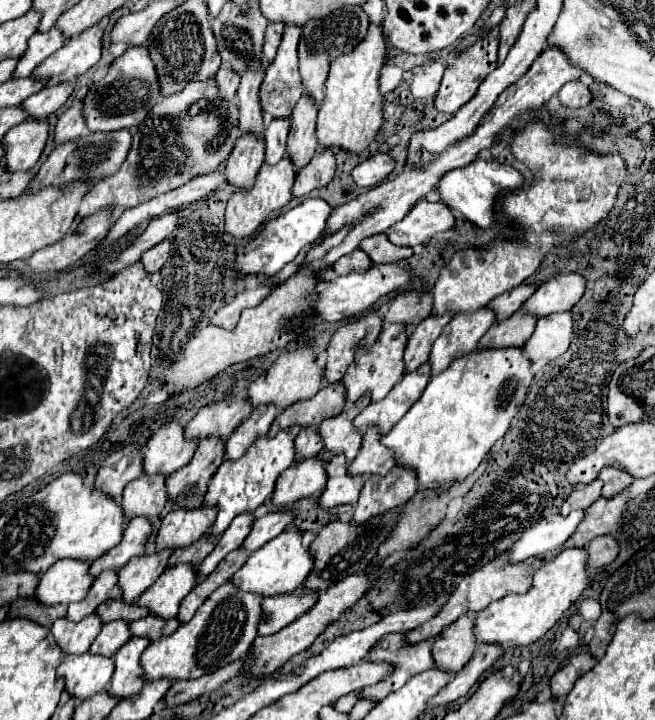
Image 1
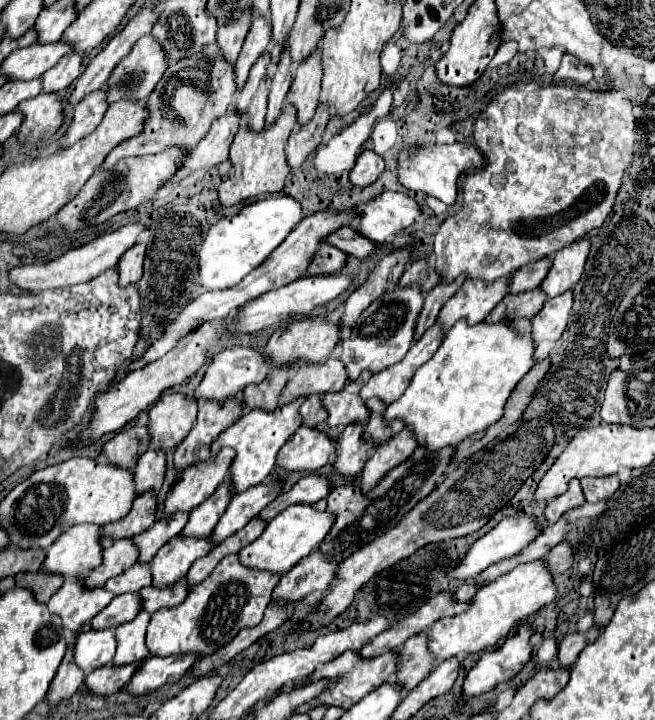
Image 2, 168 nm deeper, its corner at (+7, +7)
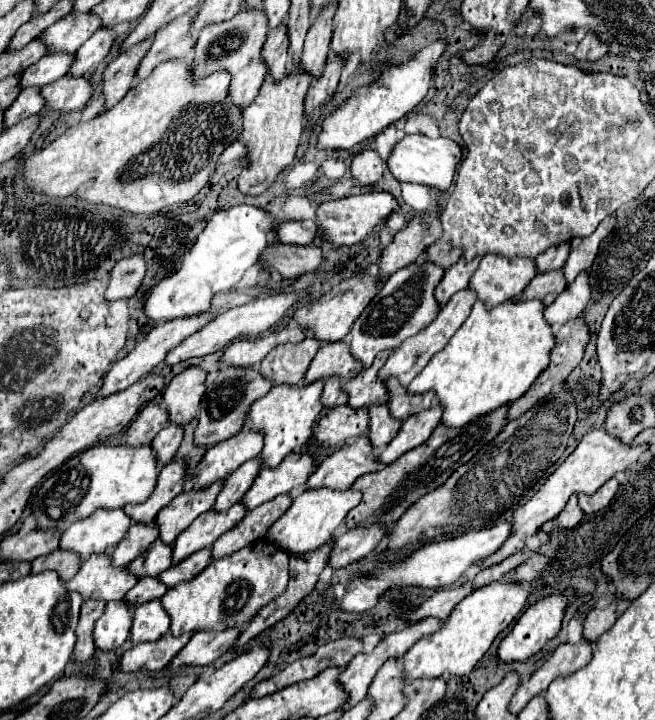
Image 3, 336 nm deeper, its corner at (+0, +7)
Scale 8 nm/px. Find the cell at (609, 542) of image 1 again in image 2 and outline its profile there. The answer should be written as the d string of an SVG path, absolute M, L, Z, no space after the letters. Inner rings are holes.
M562 542L550 550L550 554L544 558L544 564L550 568L552 574L560 574L572 566L572 556L574 554L572 554L570 544Z

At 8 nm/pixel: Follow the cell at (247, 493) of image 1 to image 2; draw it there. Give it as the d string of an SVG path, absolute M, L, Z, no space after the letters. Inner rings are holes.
M300 396L298 400L290 402L290 404L284 404L284 406L278 406L270 412L266 410L252 410L252 412L246 412L240 420L236 420L230 428L226 428L222 432L222 436L218 436L218 440L214 440L212 444L212 456L216 456L216 452L222 448L222 446L230 446L236 450L236 458L230 466L232 470L232 486L236 492L242 492L250 486L256 486L260 482L266 480L266 476L272 472L274 464L276 464L276 454L278 450L288 442L288 438L300 428L302 420L300 420L300 404L304 402L304 396Z

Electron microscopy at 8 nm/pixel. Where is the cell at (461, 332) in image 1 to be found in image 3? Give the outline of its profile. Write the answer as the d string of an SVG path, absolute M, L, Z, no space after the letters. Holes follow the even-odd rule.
M485 256L481 260L477 272L469 280L469 290L473 290L477 294L477 300L483 302L487 308L495 308L495 306L503 304L505 300L519 296L525 290L525 286L535 278L535 274L537 274L537 270L535 270L533 260L525 260L525 258L503 260L501 256Z

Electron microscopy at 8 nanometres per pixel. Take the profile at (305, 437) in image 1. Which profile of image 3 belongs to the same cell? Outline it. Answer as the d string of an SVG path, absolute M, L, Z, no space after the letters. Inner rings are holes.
M331 376L329 380L325 380L325 390L321 394L321 404L325 408L335 408L335 406L345 404L345 392L341 392L337 376Z

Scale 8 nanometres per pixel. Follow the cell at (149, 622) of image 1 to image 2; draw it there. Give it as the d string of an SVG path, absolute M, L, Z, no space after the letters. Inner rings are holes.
M178 580L174 588L142 588L142 608L146 612L156 612L162 606L178 606L184 602L188 594L188 584L186 580Z

